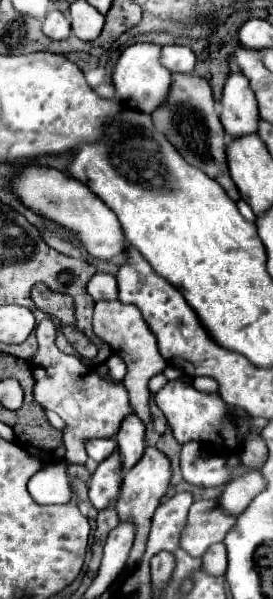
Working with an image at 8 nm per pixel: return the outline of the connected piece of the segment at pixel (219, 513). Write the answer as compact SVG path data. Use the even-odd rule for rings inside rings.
M197 500L189 510L187 526L181 534L181 548L191 556L203 556L203 552L217 542L223 542L237 516L225 514L217 500Z

